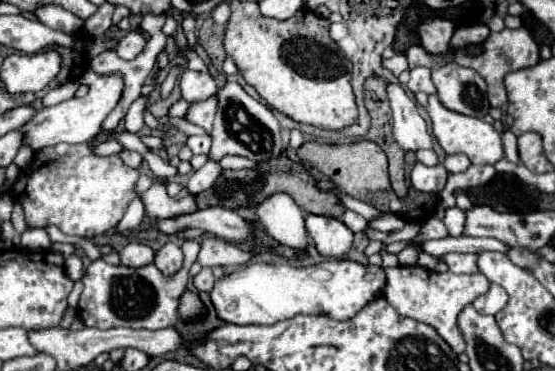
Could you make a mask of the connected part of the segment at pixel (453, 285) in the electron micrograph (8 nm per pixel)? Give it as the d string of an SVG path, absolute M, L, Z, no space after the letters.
M399 265L393 269L385 269L385 273L387 273L387 285L381 293L389 301L389 305L395 307L395 311L403 317L411 317L415 321L435 327L437 333L451 345L455 353L463 353L465 341L457 329L457 315L465 305L473 303L479 295L483 295L489 289L489 279L481 273L471 273L471 275L455 275L451 271L435 273L417 265L413 267Z

